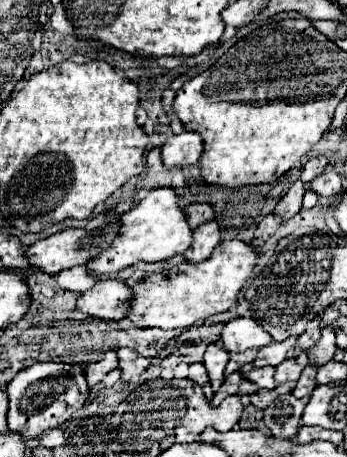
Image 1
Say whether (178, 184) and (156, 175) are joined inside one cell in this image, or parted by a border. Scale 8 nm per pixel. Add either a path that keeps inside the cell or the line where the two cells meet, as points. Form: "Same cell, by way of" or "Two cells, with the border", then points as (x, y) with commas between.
Same cell, by way of (176, 176)

